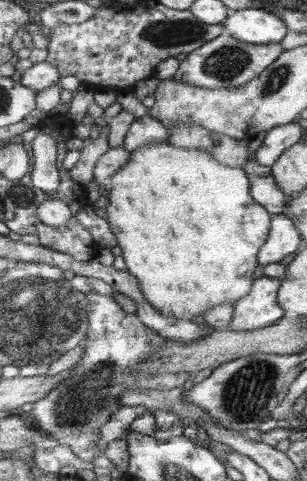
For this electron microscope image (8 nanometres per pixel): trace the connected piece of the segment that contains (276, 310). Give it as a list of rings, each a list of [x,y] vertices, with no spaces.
[[[263,274],[256,278],[251,292],[235,305],[231,329],[252,331],[277,324],[287,312],[280,305],[278,293],[282,280]]]

